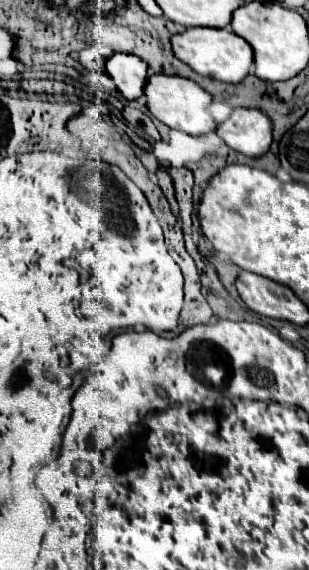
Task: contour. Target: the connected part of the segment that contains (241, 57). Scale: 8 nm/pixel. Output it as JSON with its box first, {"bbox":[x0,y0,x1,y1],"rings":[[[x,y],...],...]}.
{"bbox":[171,27,253,83],"rings":[[[191,27],[183,33],[171,37],[173,53],[179,61],[189,65],[195,73],[213,77],[225,83],[239,83],[247,77],[253,65],[253,51],[247,41],[241,41],[231,29],[209,29],[209,27]]]}

